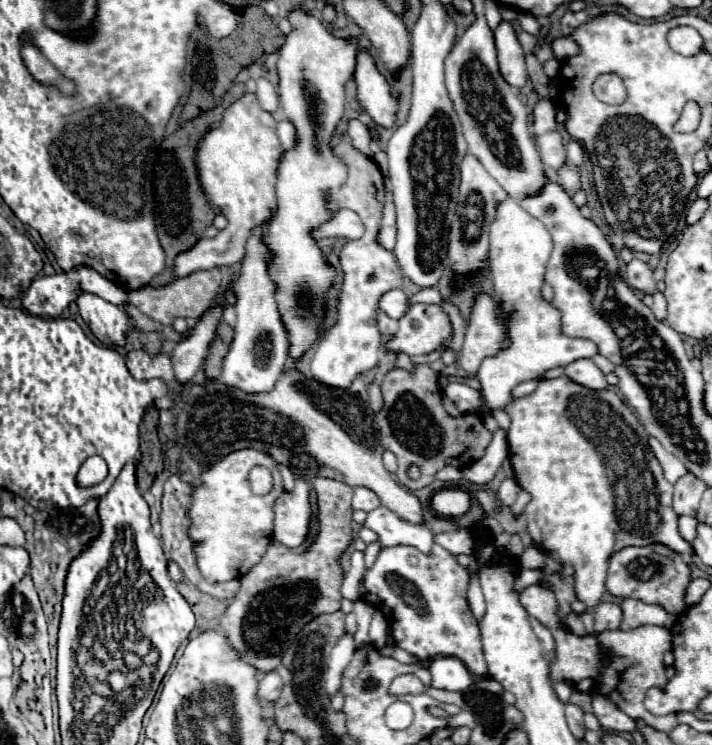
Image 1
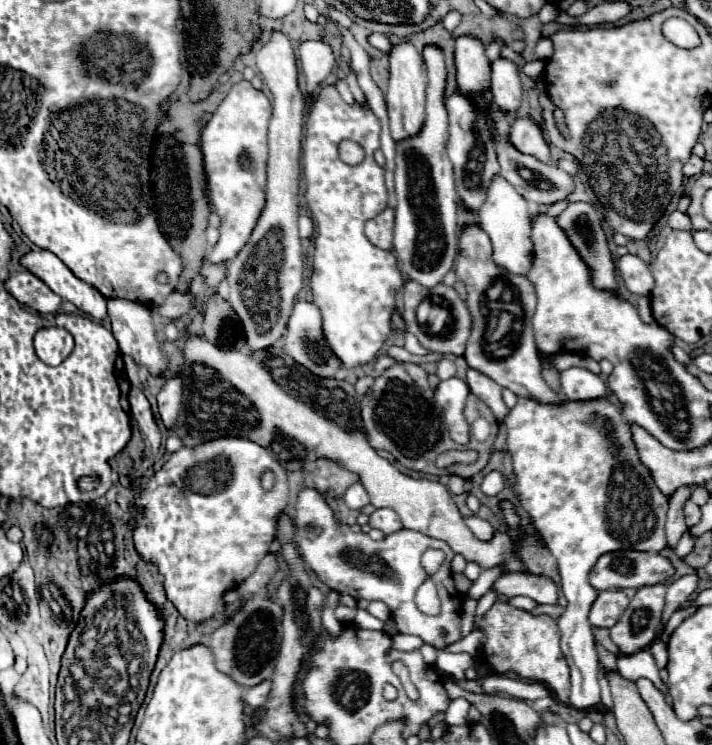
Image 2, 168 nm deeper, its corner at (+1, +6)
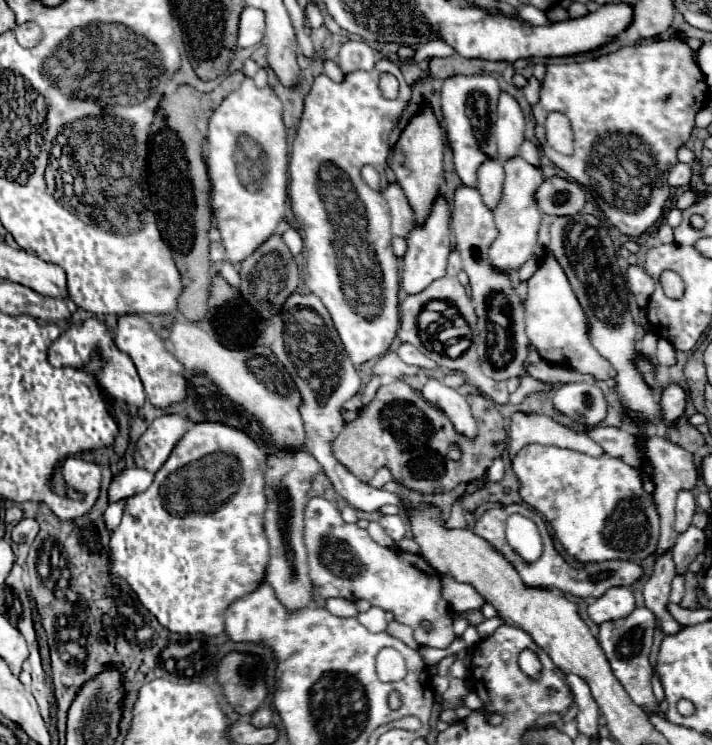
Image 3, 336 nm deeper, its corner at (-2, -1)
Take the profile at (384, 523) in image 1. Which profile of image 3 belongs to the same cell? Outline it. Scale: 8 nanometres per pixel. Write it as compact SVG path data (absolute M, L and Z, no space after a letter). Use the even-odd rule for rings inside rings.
M383 516L379 520L379 524L387 532L387 536L391 536L395 542L399 542L405 536L405 532L407 532L407 526L405 526L401 516Z

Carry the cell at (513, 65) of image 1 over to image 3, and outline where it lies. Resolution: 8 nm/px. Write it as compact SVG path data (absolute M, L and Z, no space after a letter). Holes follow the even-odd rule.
M501 92L499 106L497 106L497 148L503 160L515 156L523 142L525 130L525 116L519 102L509 94Z

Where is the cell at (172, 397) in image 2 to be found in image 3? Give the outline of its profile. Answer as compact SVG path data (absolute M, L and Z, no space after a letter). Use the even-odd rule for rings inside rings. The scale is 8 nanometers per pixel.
M163 414L153 420L147 432L137 442L135 462L151 472L159 470L167 460L167 454L175 448L175 442L187 432L187 420L179 414Z

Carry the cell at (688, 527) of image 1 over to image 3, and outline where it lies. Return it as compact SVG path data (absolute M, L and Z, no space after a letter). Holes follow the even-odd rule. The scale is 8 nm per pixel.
M677 574L675 578L673 578L673 584L671 584L671 602L675 602L675 604L679 604L681 602L681 598L683 598L683 594L685 594L685 574Z

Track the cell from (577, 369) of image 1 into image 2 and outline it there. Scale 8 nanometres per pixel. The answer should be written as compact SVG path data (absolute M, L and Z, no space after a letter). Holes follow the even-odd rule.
M572 367L560 373L560 389L570 401L590 401L606 397L606 383L600 375L590 373L588 369Z

